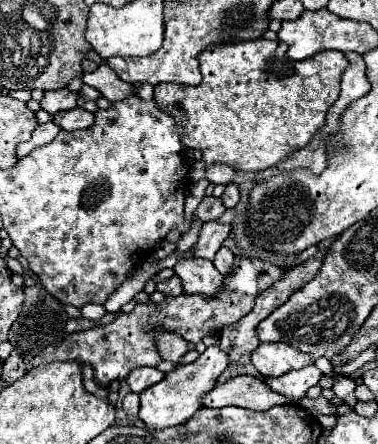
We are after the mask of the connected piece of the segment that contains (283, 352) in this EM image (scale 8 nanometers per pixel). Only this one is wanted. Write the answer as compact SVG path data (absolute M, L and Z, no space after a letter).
M260 343L252 353L252 363L264 377L280 377L292 369L314 365L314 357L286 343Z

